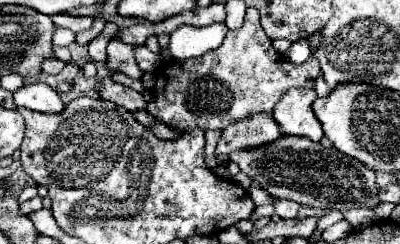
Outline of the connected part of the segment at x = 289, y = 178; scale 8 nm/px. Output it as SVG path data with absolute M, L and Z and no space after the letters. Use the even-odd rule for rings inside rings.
M280 136L268 146L232 152L230 160L236 162L240 170L252 180L258 178L260 186L272 196L294 200L302 206L318 210L352 210L374 208L374 204L380 202L372 168L350 156L344 156L336 148L324 148L322 144L302 136Z

